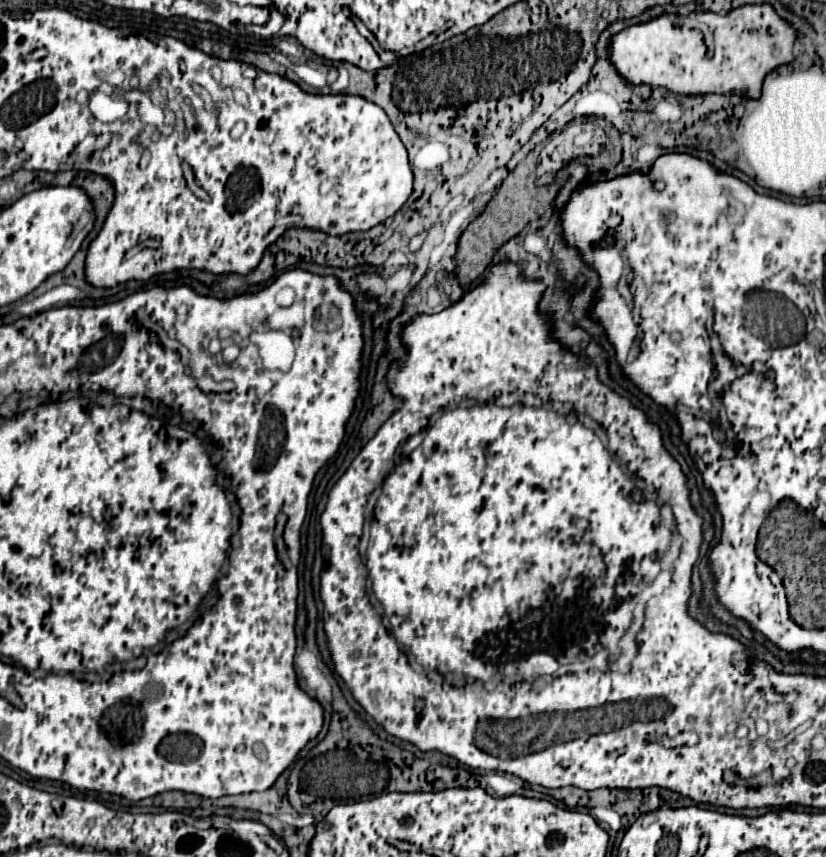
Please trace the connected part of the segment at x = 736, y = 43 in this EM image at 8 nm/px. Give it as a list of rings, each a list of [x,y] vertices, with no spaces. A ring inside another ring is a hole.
[[[745,4],[719,16],[713,12],[693,12],[691,16],[661,14],[653,20],[633,24],[609,38],[607,54],[615,72],[627,86],[659,86],[681,96],[741,96],[759,98],[765,76],[781,64],[795,60],[799,32],[783,20],[771,4]],[[701,22],[719,26],[715,48],[709,54],[703,34],[695,28]]]

